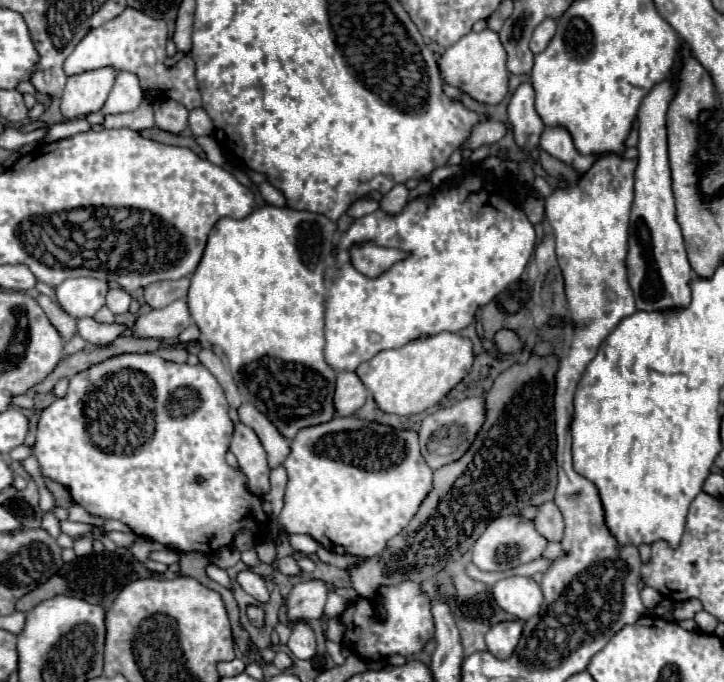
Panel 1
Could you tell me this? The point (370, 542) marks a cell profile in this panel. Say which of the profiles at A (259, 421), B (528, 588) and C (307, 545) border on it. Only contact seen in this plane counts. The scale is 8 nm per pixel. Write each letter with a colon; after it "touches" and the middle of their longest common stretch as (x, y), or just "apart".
A: touches (288, 454)
B: apart
C: touches (303, 534)

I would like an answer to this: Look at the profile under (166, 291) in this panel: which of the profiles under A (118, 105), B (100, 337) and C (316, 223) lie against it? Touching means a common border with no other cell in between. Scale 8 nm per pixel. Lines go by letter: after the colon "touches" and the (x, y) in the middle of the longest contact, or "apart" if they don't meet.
A: apart
B: apart
C: touches (188, 288)

